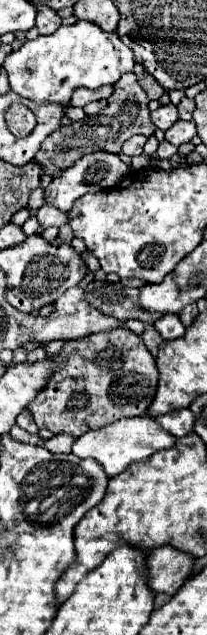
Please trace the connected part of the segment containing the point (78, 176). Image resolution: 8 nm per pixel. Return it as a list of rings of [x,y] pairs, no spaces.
[[[89,153],[85,157],[81,157],[73,167],[65,169],[61,175],[57,175],[45,189],[43,189],[43,197],[47,203],[55,205],[59,211],[69,211],[73,207],[73,201],[79,199],[81,195],[89,193],[89,191],[99,191],[99,189],[109,189],[113,185],[119,185],[119,181],[123,181],[129,175],[129,167],[119,159],[119,155],[113,153]]]

